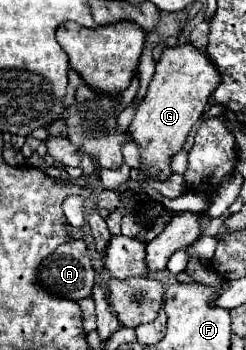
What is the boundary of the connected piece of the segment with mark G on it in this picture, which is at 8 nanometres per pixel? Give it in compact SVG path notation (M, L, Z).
M189 43L163 51L163 57L155 67L147 97L137 107L127 131L129 137L139 145L141 169L147 177L155 181L167 181L173 175L171 159L183 149L191 127L203 115L207 99L215 91L217 83L219 71L213 67L213 63L209 63L205 51L197 51Z

